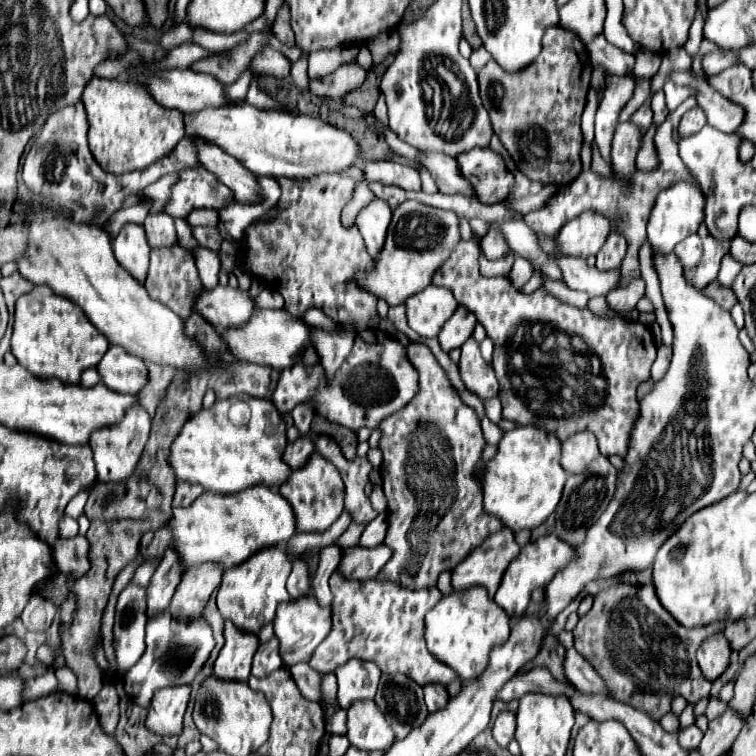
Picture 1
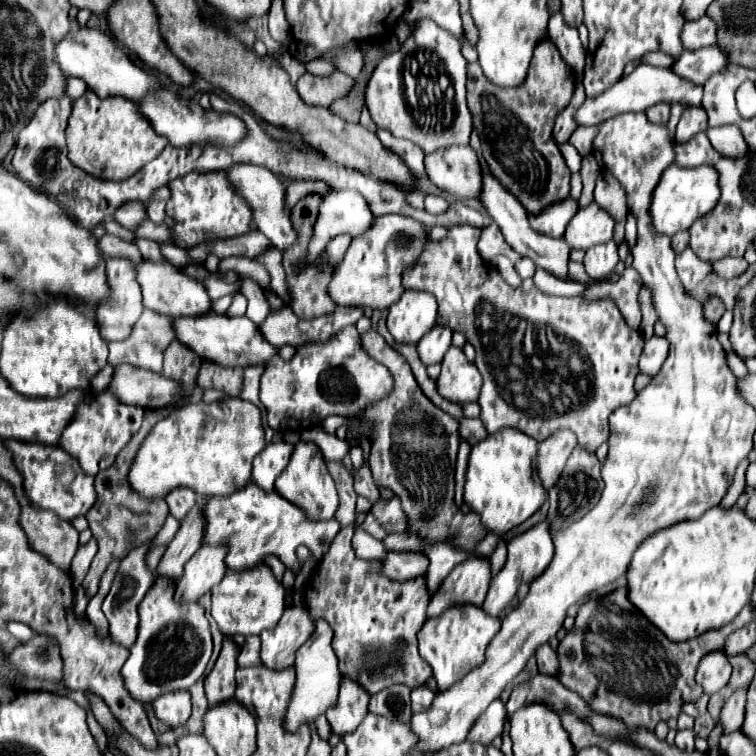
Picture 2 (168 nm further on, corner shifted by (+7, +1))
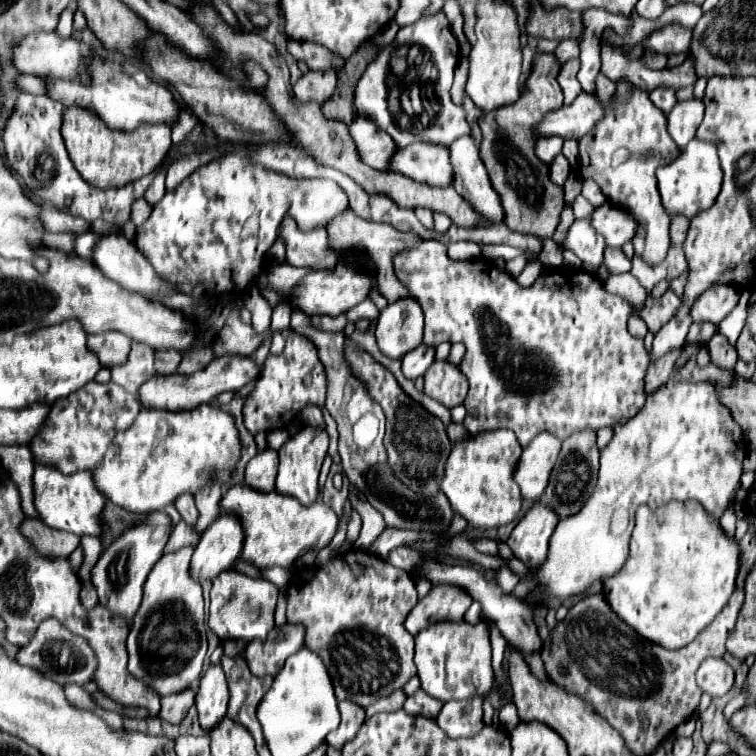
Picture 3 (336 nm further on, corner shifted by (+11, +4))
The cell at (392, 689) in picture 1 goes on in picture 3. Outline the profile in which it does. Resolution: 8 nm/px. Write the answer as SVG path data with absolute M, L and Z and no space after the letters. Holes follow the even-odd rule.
M396 689L394 693L390 693L386 697L380 697L376 703L368 705L366 707L366 715L372 717L372 715L384 713L384 711L400 711L402 705L404 705L404 701L406 701L406 693L402 689Z

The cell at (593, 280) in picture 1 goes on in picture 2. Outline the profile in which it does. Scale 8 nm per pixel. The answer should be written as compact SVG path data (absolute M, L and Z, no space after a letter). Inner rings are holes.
M486 170L482 174L482 192L480 192L478 200L484 206L484 210L490 214L490 218L498 224L500 232L504 234L504 240L512 246L514 252L532 258L536 266L544 268L546 272L550 272L550 274L554 274L558 278L573 280L568 274L568 254L570 254L570 248L564 242L564 238L550 238L550 236L534 232L528 226L528 212L524 210L524 206L520 206L520 202Z

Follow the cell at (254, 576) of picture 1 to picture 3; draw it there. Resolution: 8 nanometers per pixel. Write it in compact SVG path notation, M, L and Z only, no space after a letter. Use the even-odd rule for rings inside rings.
M226 569L212 581L208 625L220 639L266 639L268 631L274 627L276 597L278 587L268 579L252 579L236 569Z

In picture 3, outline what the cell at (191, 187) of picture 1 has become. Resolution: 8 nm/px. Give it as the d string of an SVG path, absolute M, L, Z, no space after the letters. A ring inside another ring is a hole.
M226 155L212 159L208 165L198 167L188 179L182 181L174 191L166 193L160 203L154 205L152 215L144 225L138 227L136 247L150 259L156 271L174 283L180 293L192 297L210 297L218 291L218 285L234 285L236 293L242 293L248 281L266 267L266 253L278 239L278 227L284 213L290 213L304 233L312 229L328 227L328 223L348 211L348 195L330 179L290 179L286 175L262 169L240 155Z

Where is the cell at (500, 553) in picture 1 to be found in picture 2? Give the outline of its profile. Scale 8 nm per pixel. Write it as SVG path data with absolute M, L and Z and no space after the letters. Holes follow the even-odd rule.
M468 558L444 578L438 592L432 596L428 604L426 618L440 616L448 606L456 606L456 602L472 602L474 606L482 606L488 586L490 586L488 558Z

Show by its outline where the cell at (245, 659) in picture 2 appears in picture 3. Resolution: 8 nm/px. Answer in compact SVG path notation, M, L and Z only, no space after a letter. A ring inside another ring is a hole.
M228 639L228 641L224 641L224 655L228 655L228 657L236 657L236 655L240 655L240 653L244 651L244 647L246 647L246 641Z

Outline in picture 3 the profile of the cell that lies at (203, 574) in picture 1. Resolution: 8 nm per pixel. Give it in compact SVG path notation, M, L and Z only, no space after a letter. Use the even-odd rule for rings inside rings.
M230 513L220 517L204 531L190 559L190 575L194 579L214 579L234 565L242 549L242 527Z

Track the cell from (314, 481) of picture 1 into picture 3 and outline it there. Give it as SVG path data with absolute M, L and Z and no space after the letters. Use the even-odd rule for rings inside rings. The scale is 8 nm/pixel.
M304 427L302 431L298 431L290 441L286 441L280 447L280 467L278 467L278 477L276 477L276 491L280 491L282 495L296 497L304 505L312 505L314 501L318 501L320 497L318 477L320 477L320 467L322 467L326 453L328 453L328 433L326 431L314 429L314 427Z

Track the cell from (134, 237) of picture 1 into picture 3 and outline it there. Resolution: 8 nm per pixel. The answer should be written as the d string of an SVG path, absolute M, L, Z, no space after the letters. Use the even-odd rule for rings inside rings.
M104 331L98 335L88 335L88 347L98 353L100 363L110 367L116 363L124 363L130 351L132 339L120 331Z

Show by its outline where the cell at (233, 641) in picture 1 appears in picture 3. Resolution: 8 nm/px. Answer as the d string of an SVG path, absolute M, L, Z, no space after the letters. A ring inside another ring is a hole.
M212 665L198 687L196 693L196 709L200 717L200 725L210 731L224 715L228 705L228 683L222 665Z

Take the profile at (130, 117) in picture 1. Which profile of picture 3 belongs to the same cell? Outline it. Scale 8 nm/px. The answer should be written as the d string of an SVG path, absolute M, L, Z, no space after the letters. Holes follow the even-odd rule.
M72 105L64 109L62 117L62 137L68 149L68 155L78 169L78 173L94 187L122 187L140 175L156 169L156 163L164 159L170 141L170 127L140 127L140 131L114 131L106 123L84 107Z

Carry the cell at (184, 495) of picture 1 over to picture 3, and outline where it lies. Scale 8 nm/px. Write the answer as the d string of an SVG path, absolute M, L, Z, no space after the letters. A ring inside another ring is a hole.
M184 493L174 501L174 507L178 509L178 513L182 515L182 519L188 525L196 523L196 507L194 507L194 495L192 493Z

